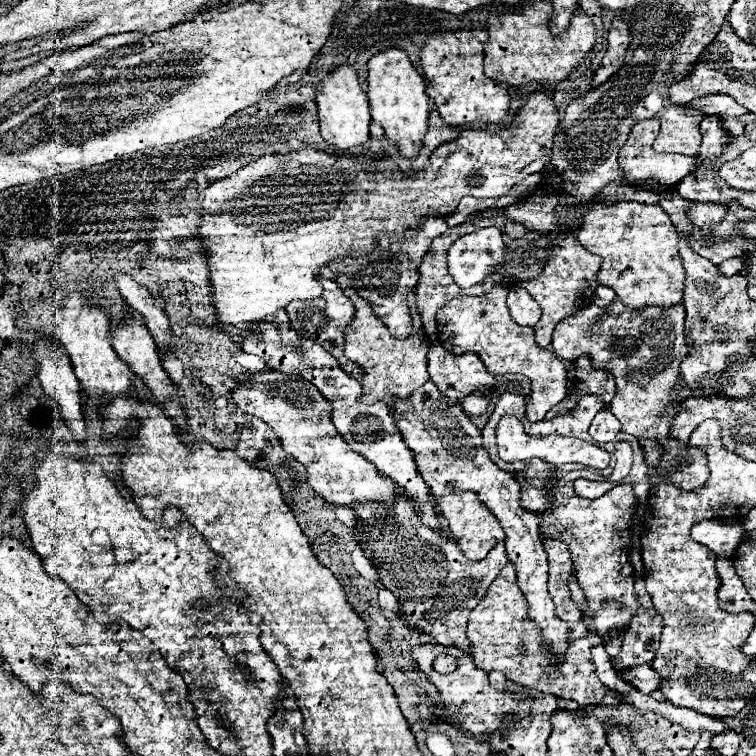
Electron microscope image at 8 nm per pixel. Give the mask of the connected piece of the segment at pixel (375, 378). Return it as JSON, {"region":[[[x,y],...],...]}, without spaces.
{"region":[[[344,289],[344,293],[350,297],[352,305],[356,307],[352,321],[344,329],[344,355],[348,361],[356,363],[364,371],[364,375],[360,379],[360,385],[362,385],[360,401],[370,403],[370,405],[376,401],[382,401],[388,407],[392,407],[396,399],[402,399],[402,401],[410,399],[412,391],[416,391],[420,385],[424,385],[428,381],[426,351],[430,347],[430,339],[424,333],[414,293],[408,295],[408,307],[410,307],[410,313],[414,319],[414,331],[404,341],[398,341],[390,335],[390,331],[384,327],[384,323],[380,319],[376,319],[372,307],[368,303],[364,303],[364,299],[360,299],[356,295],[356,291]]]}

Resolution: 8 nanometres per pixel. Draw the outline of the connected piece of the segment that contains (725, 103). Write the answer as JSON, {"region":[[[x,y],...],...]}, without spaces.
{"region":[[[704,95],[690,101],[686,107],[696,107],[702,111],[708,111],[706,115],[720,115],[720,117],[738,117],[748,111],[728,95]]]}

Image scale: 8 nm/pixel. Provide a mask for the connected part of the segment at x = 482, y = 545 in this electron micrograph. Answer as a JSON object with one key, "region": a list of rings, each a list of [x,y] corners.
{"region":[[[458,491],[458,493],[450,493],[446,497],[440,499],[438,503],[442,515],[448,519],[450,523],[450,533],[458,539],[460,549],[464,551],[464,555],[472,561],[480,561],[486,557],[486,553],[500,541],[504,541],[504,531],[500,527],[500,521],[480,503],[478,495],[472,491]]]}

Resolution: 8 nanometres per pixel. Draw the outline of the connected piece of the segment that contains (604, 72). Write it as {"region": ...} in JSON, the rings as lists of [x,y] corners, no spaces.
{"region":[[[616,17],[612,21],[612,25],[610,25],[610,31],[608,31],[608,49],[606,49],[606,55],[602,59],[600,69],[594,75],[592,85],[600,85],[602,81],[608,81],[610,71],[618,71],[622,67],[628,43],[630,43],[628,23],[622,21],[620,17]]]}

